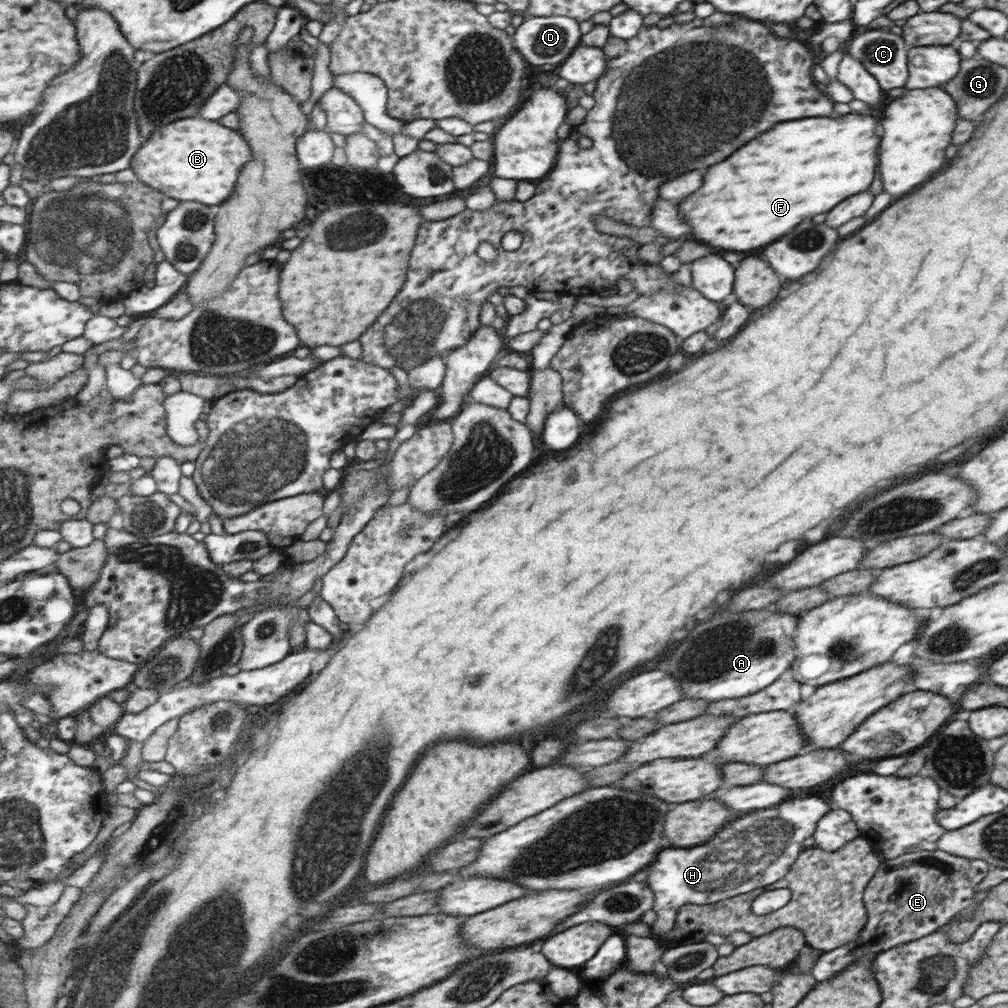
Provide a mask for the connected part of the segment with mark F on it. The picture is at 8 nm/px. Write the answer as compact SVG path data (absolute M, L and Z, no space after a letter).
M845 114L841 118L801 118L801 122L777 124L769 134L757 136L749 146L741 146L733 158L711 166L697 192L679 204L679 212L691 224L691 232L701 242L723 250L749 250L769 244L795 228L801 218L811 218L831 210L837 202L869 188L877 166L877 142L873 132L877 120L873 116Z

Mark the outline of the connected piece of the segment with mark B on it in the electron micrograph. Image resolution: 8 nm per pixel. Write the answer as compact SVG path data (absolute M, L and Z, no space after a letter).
M187 118L159 128L133 157L132 170L145 185L169 194L175 200L223 205L235 192L241 170L253 160L252 146L244 134L205 118Z

